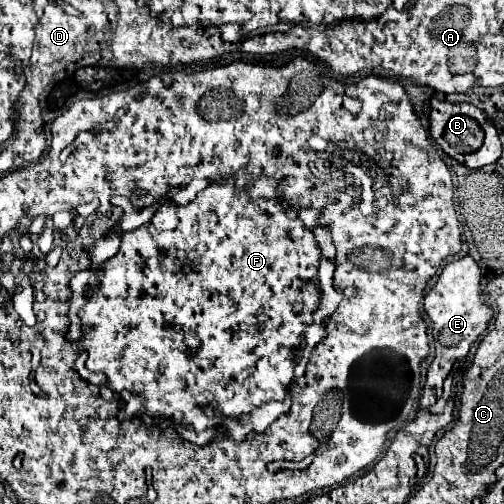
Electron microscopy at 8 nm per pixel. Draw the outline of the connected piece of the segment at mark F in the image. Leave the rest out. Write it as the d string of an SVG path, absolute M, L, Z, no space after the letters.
M229 179L229 181L225 181L225 183L213 183L213 185L209 185L207 189L203 189L203 191L195 197L195 201L191 201L191 203L185 205L185 207L177 207L173 201L167 199L167 201L161 203L161 207L159 207L157 213L153 215L151 223L139 227L137 231L123 233L119 253L105 265L105 273L103 273L103 277L101 277L99 291L95 291L95 293L91 295L91 301L79 311L79 317L81 317L81 323L83 323L81 329L83 329L83 335L85 335L83 341L81 341L81 345L83 345L83 349L89 353L89 359L87 359L85 365L87 365L91 371L103 371L103 373L107 375L107 383L109 383L109 387L111 387L113 391L121 393L123 389L129 389L129 391L135 393L135 395L143 395L143 397L147 399L147 411L139 411L141 417L143 417L143 413L149 413L151 417L163 417L163 419L169 419L169 421L175 421L175 423L191 423L191 425L195 427L195 431L203 431L205 427L223 425L223 423L219 421L219 415L241 417L243 413L251 413L255 407L267 403L269 399L283 399L283 397L285 397L285 387L293 381L293 369L295 369L295 365L299 363L299 357L301 357L303 331L305 331L305 327L313 321L313 319L311 319L311 313L317 309L317 295L319 295L319 291L317 291L317 287L315 287L315 281L317 281L317 261L319 261L319 257L321 257L321 251L319 251L319 247L317 247L317 243L315 243L315 237L313 237L313 233L311 233L309 229L305 229L305 227L301 225L297 213L293 213L289 207L285 209L281 203L277 203L277 199L255 201L255 203L249 201L245 193L235 193L235 189L233 189L233 179Z

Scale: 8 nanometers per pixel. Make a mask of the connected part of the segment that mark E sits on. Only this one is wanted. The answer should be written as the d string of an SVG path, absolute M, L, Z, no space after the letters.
M465 255L457 261L451 261L443 267L437 283L431 287L431 291L425 295L425 313L431 319L433 327L433 339L439 343L439 349L435 353L435 359L427 373L427 385L423 387L423 395L419 399L419 411L429 411L431 405L435 405L435 397L443 393L443 381L451 373L453 363L457 357L467 357L471 345L479 335L485 333L487 323L493 315L491 307L481 297L481 269L475 263L471 255Z

